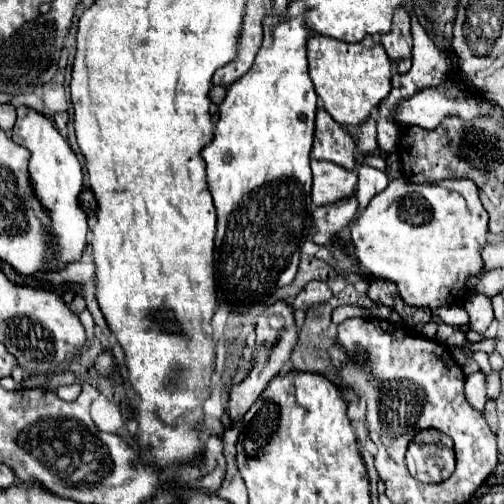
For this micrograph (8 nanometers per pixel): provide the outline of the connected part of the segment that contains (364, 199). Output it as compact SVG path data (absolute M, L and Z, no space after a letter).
M359 166L357 176L359 176L359 184L357 184L359 212L363 212L365 204L369 204L369 200L389 184L389 178L385 172L371 166Z

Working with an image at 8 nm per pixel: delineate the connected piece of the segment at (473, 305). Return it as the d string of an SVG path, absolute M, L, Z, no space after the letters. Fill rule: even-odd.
M473 296L467 304L465 304L465 310L469 314L469 328L479 332L479 334L485 334L489 324L493 322L493 306L491 306L491 300L487 296Z

